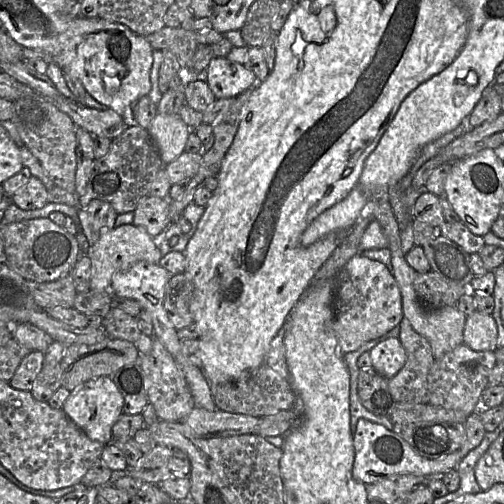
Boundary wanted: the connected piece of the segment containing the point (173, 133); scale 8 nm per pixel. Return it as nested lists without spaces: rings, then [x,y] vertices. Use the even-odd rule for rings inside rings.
[[[157,114],[149,133],[165,165],[177,159],[184,151],[190,127],[177,115]]]

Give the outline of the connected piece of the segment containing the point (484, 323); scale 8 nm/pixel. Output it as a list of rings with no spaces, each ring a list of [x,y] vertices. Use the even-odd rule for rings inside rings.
[[[475,311],[466,317],[463,343],[475,351],[495,351],[497,348],[497,324],[492,315]]]

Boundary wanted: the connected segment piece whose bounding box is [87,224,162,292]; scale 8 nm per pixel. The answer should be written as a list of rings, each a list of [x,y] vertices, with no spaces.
[[[134,224],[115,226],[104,231],[96,243],[89,247],[87,255],[91,260],[90,289],[97,292],[111,291],[112,278],[117,272],[126,271],[139,261],[158,264],[162,257],[158,241],[144,228]]]

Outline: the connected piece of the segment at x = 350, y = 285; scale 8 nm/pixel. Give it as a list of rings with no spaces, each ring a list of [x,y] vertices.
[[[361,253],[350,258],[338,273],[334,290],[332,331],[342,356],[399,326],[403,318],[400,290],[390,269]]]

